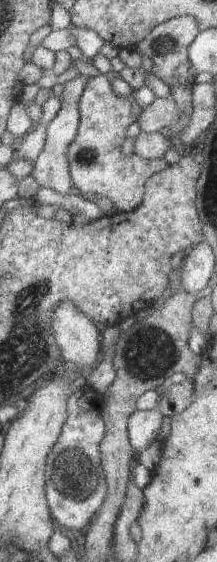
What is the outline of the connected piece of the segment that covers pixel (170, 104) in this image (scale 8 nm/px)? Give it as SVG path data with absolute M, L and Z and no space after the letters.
M156 97L149 106L143 106L137 122L141 133L159 132L161 128L169 128L183 116L183 110L170 98Z

